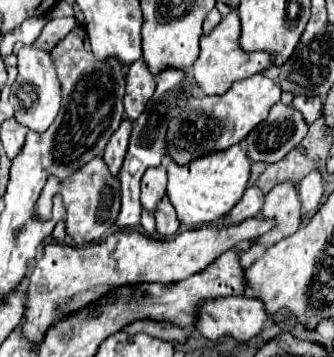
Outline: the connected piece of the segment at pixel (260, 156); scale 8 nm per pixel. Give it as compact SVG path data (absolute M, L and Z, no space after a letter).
M277 103L271 113L247 135L247 155L251 161L281 161L307 135L303 115L293 107Z

